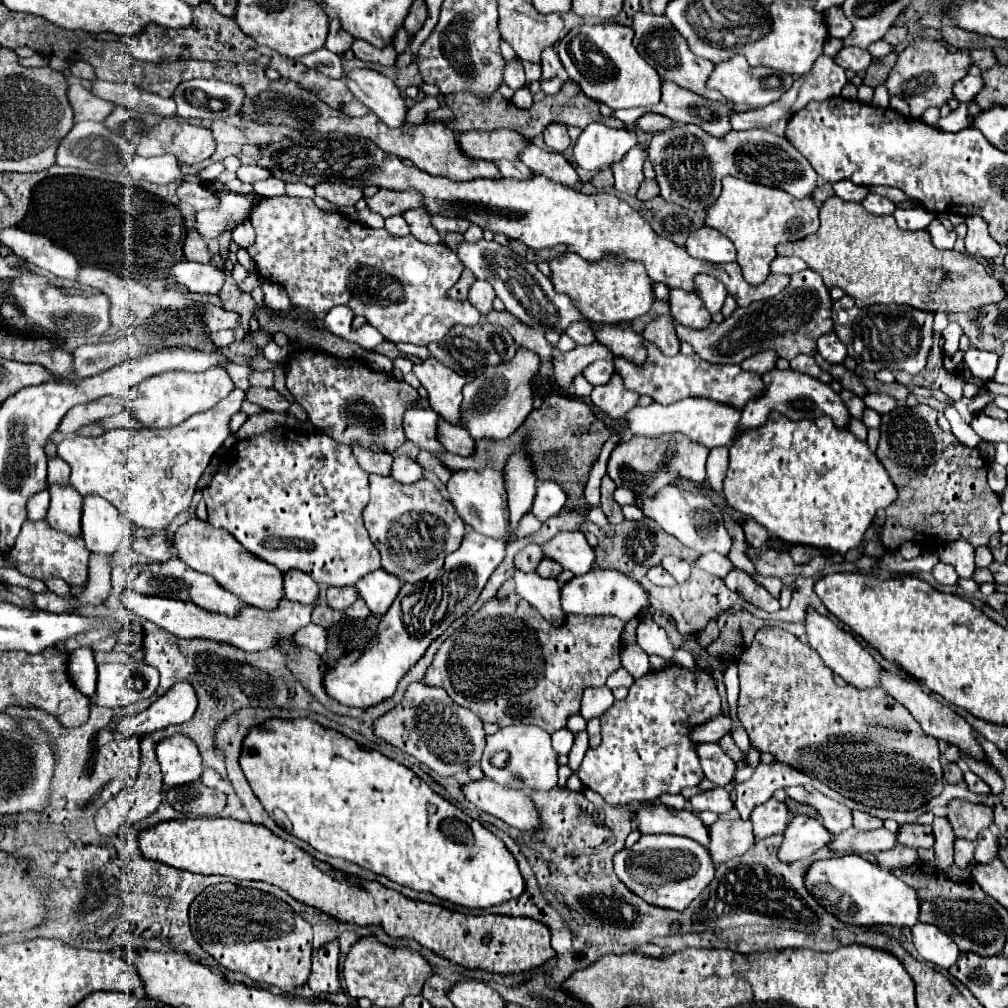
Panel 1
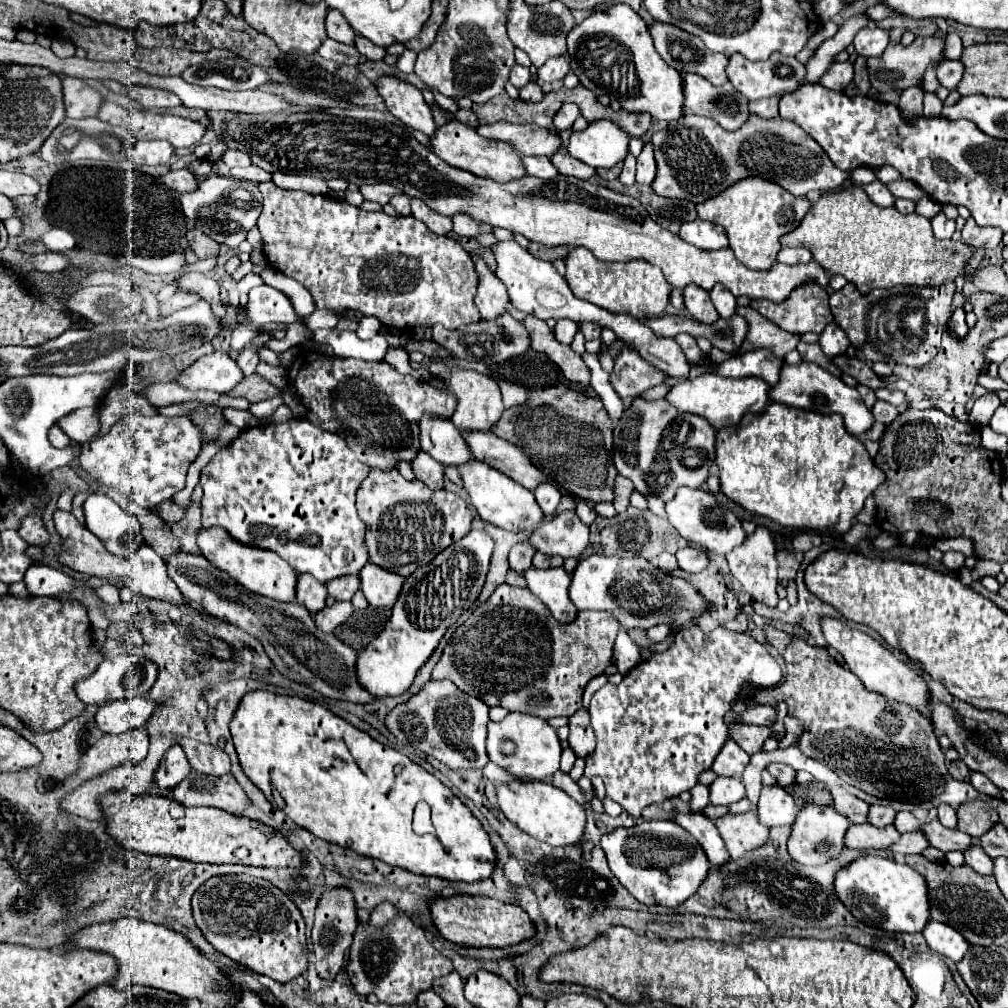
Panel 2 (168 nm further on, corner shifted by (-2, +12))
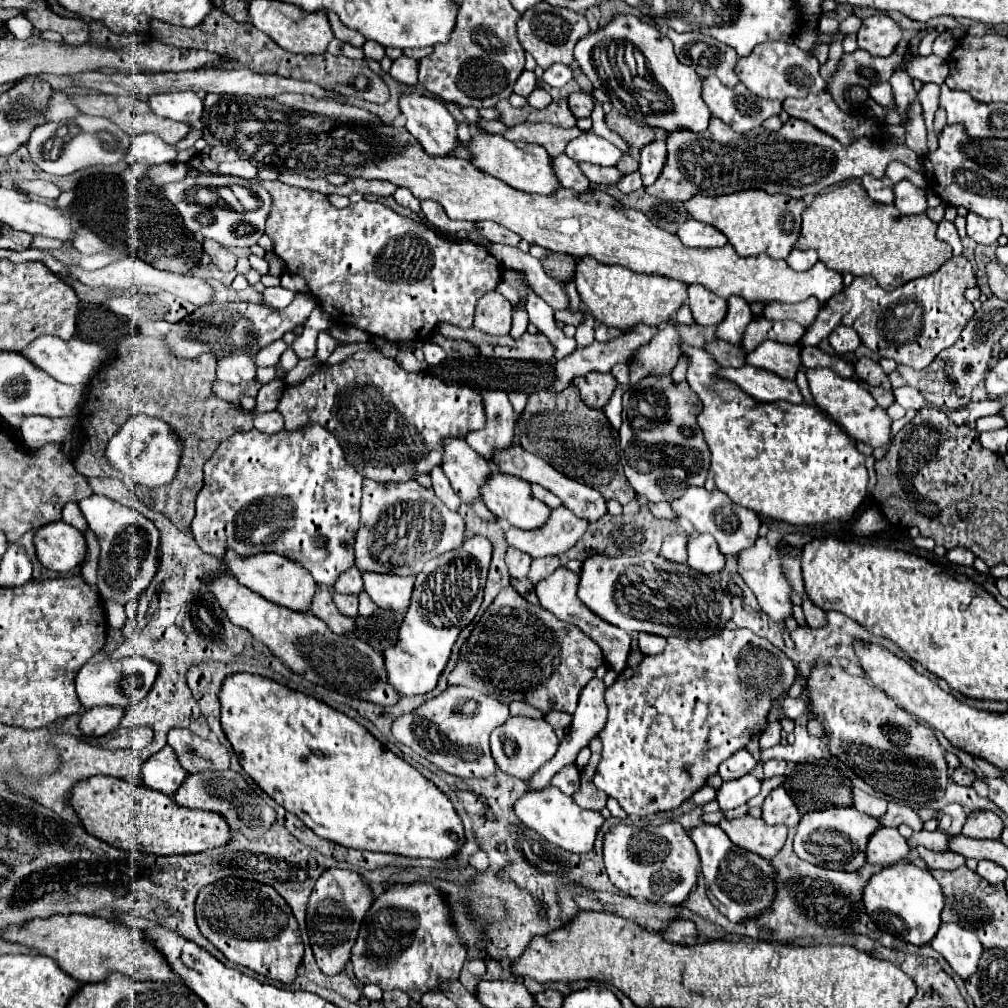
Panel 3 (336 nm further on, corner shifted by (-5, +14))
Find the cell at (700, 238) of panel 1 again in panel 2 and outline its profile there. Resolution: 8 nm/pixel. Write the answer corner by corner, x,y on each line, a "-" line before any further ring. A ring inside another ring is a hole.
701,219
683,223
679,229
679,237
699,249
723,249
729,245
721,225
711,221
701,221

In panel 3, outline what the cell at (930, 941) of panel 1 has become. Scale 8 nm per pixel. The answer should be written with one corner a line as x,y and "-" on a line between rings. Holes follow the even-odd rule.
942,923
930,945
950,963
950,967
962,977
970,977
982,953
982,943
970,929
962,929
954,923

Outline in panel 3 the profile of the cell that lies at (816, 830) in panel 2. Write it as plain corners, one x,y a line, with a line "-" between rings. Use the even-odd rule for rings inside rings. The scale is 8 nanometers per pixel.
832,807
822,811
810,811
802,815
798,831
794,837
794,853
818,867
856,871
866,863
866,843
868,837
878,829
878,819
858,813
854,807

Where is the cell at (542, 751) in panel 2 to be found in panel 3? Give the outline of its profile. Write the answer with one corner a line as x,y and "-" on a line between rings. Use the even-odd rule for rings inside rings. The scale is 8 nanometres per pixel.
510,717
504,725
496,727
490,735
492,757
500,771
514,775
518,779
530,779
536,769
540,769
546,761
550,761
558,749
558,737
550,723
528,719
528,717

